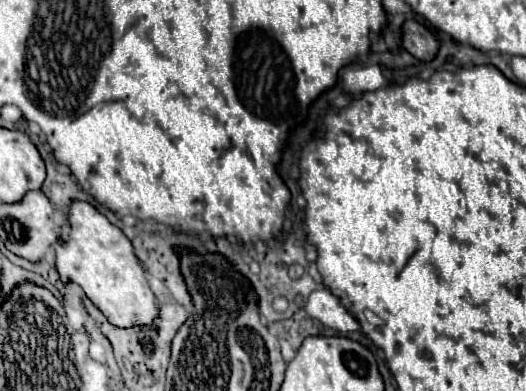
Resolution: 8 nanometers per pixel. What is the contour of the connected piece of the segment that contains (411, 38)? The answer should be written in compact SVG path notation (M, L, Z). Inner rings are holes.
M413 19L403 25L403 47L419 61L433 61L439 53L439 41L435 35Z

